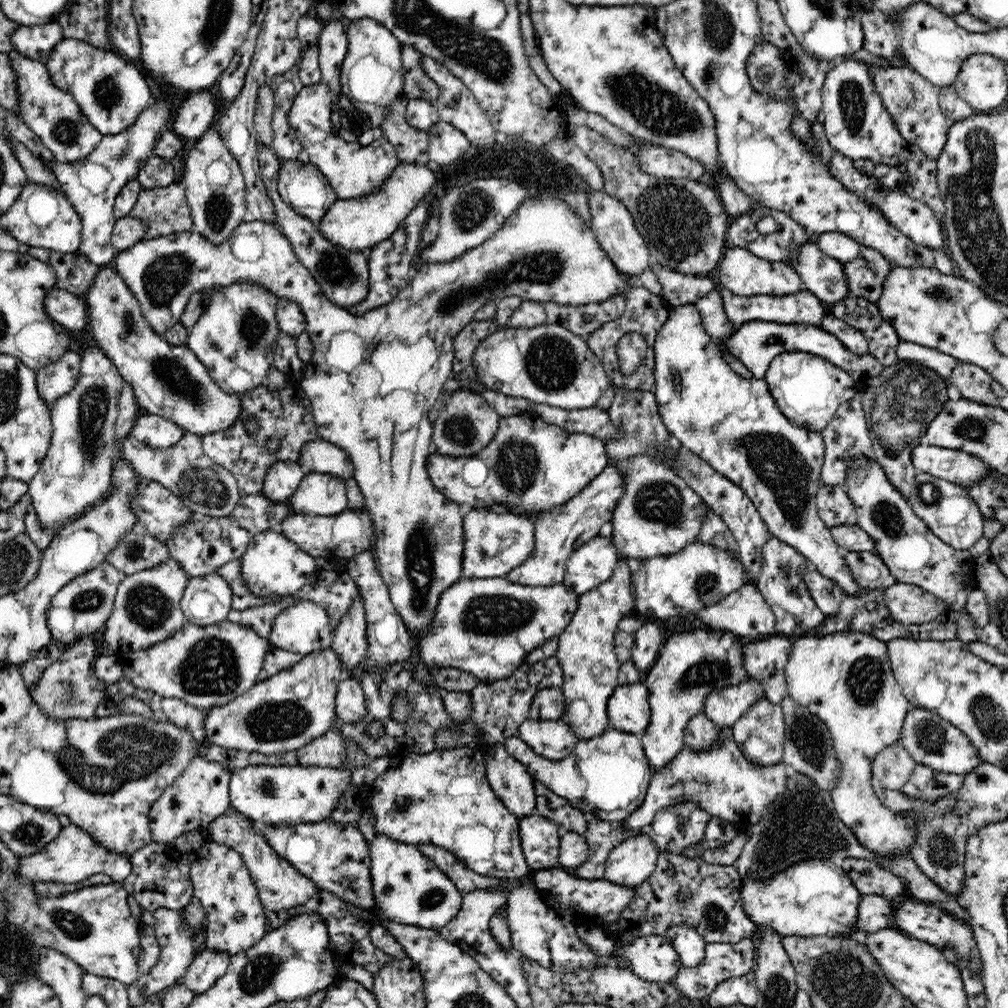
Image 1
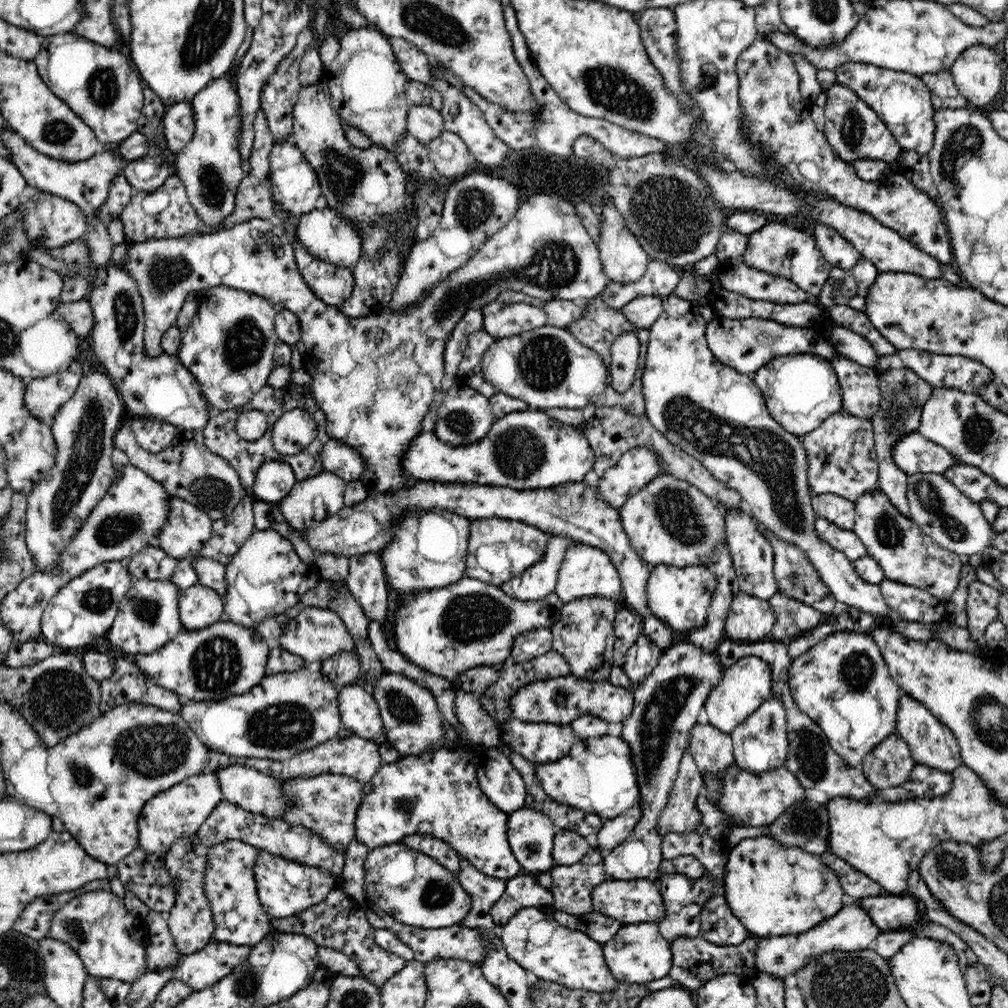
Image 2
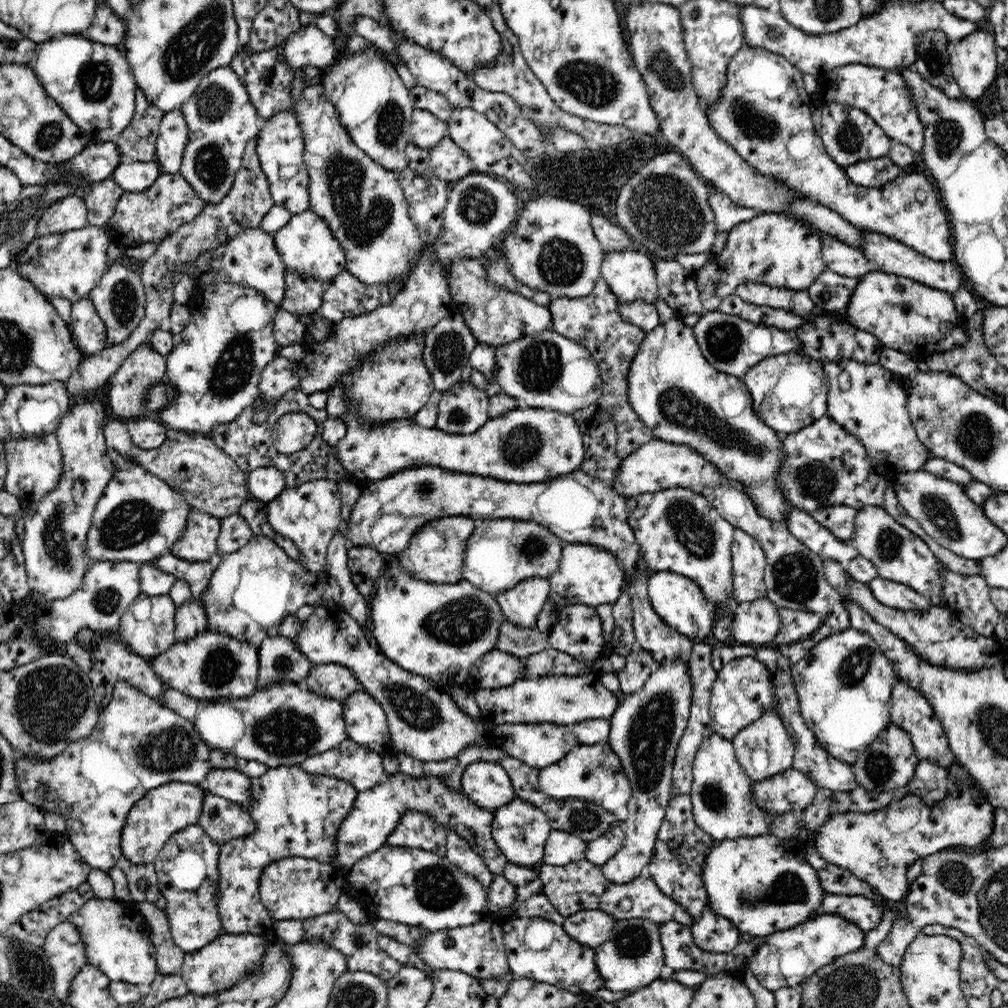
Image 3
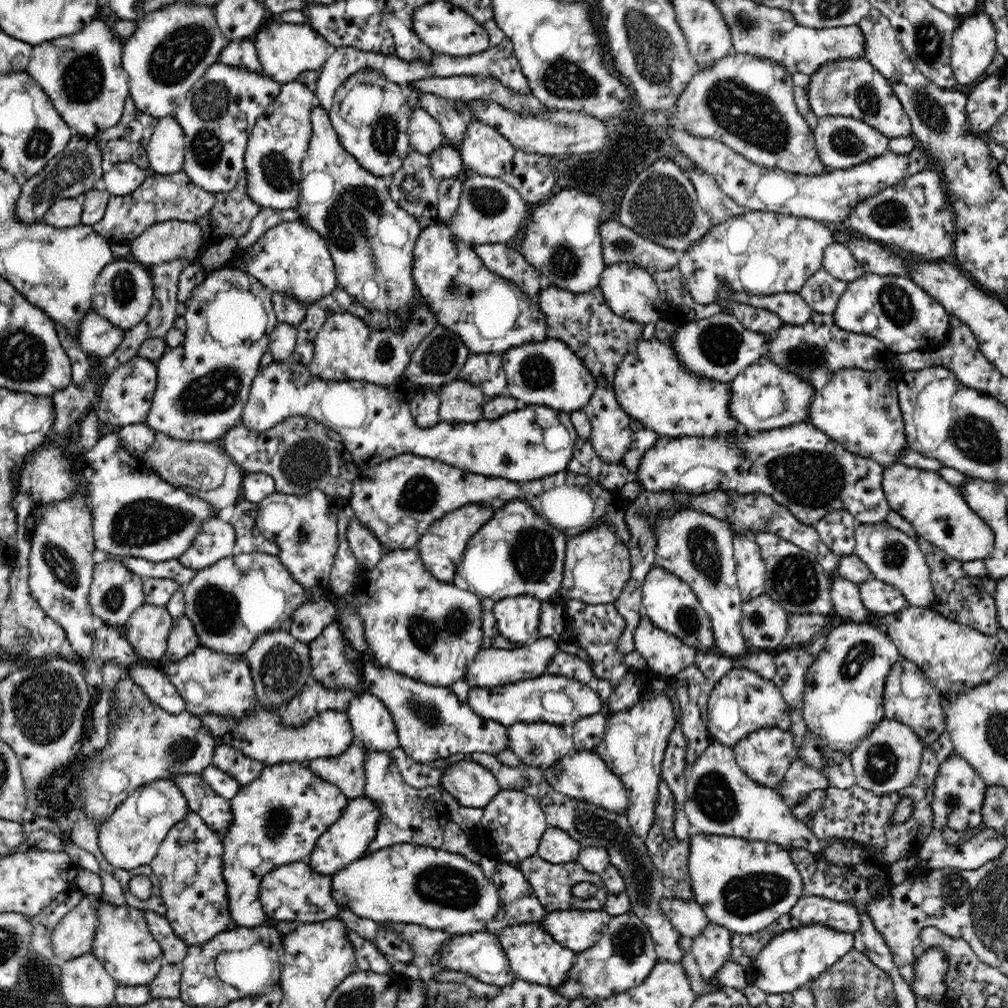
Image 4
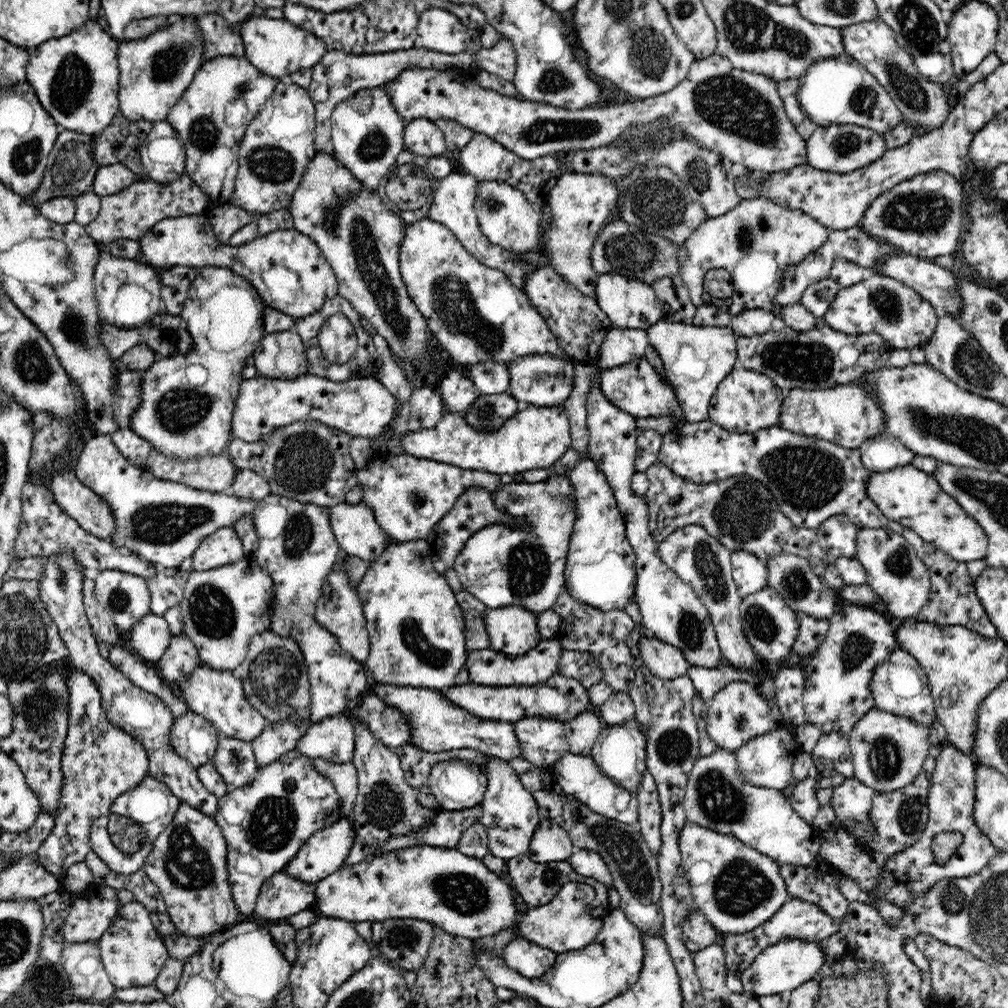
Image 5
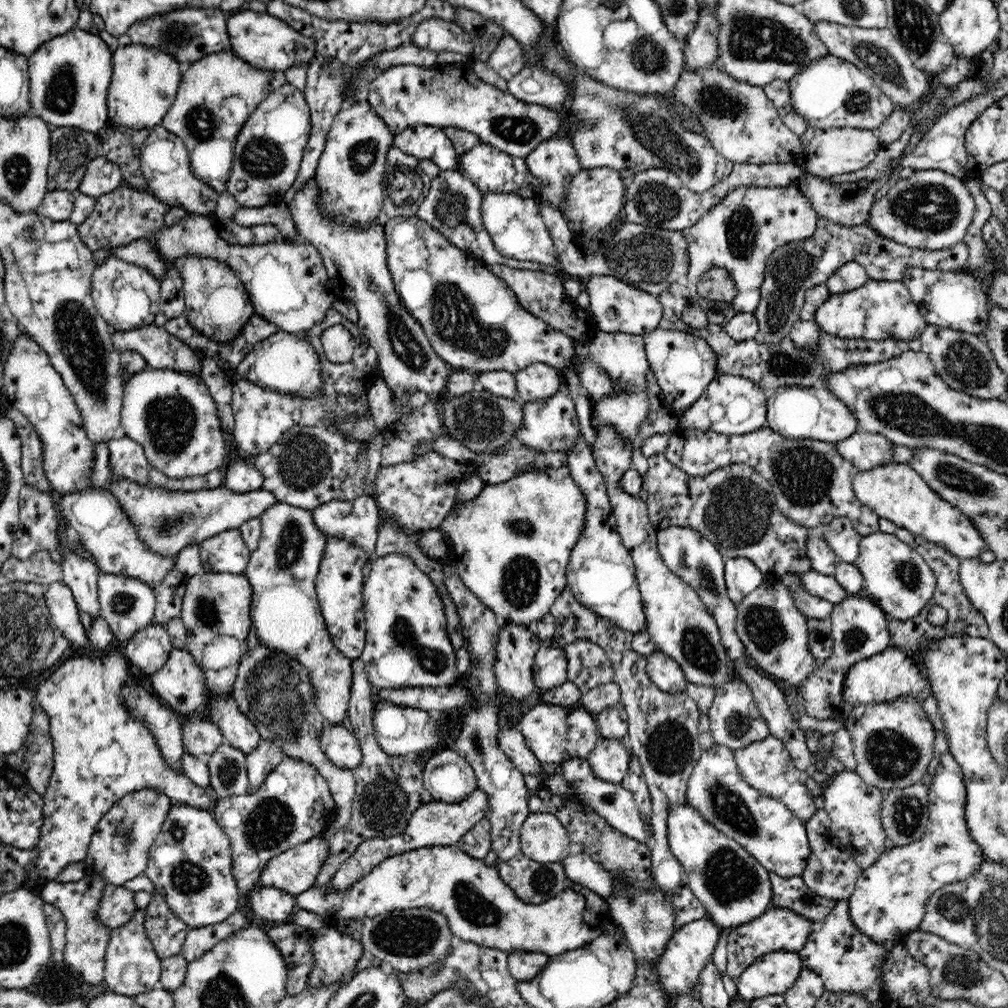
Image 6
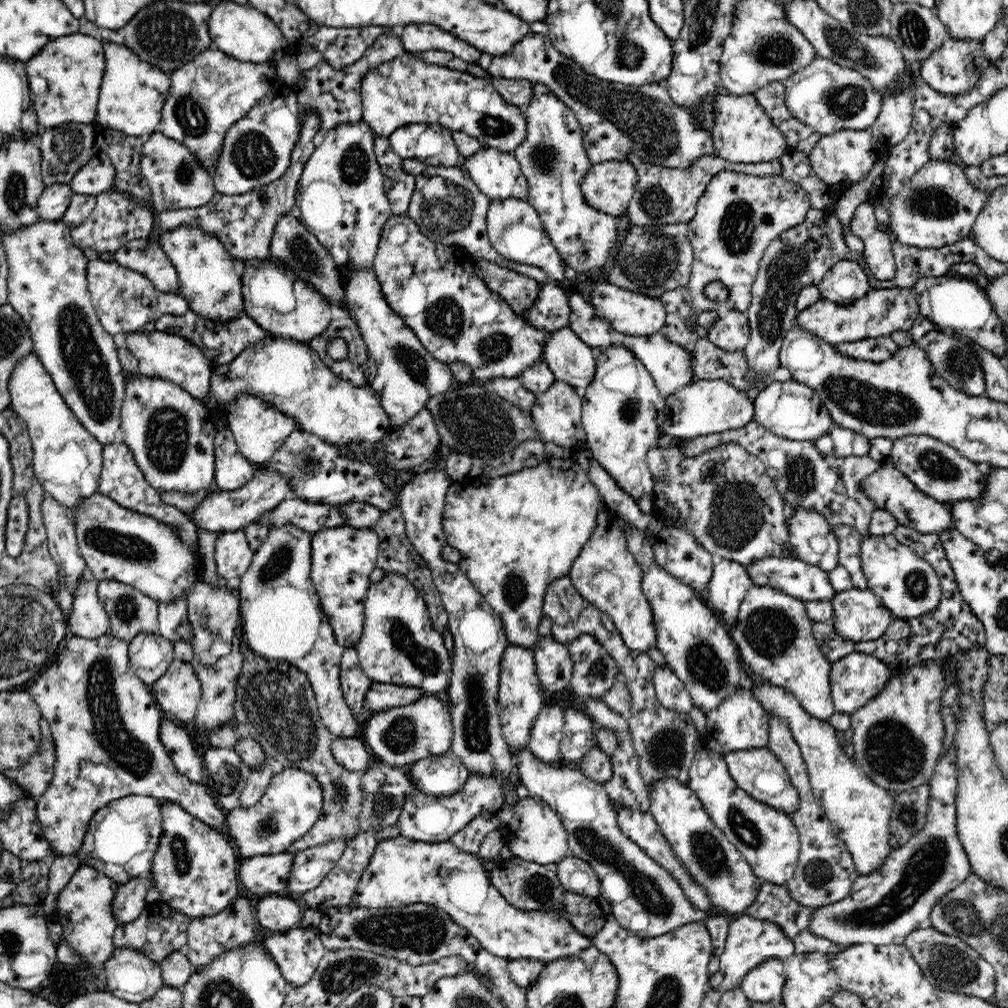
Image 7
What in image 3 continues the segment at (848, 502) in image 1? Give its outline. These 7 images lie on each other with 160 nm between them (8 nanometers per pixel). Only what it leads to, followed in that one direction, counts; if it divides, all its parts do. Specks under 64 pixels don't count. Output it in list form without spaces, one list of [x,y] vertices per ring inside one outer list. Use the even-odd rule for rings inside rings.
[[[834,505],[813,512],[815,521],[824,528],[828,527],[830,533],[844,543],[853,540],[855,529],[855,516],[857,510],[850,506]]]

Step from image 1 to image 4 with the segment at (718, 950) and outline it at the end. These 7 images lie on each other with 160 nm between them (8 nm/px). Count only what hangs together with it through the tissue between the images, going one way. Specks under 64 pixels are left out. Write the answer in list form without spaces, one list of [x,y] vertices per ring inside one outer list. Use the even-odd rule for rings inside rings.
[[[471,753],[470,758],[480,766],[486,767],[496,777],[501,789],[511,788],[511,790],[518,790],[533,796],[536,803],[542,808],[549,827],[567,832],[582,847],[606,849],[609,864],[616,867],[618,873],[625,880],[624,894],[630,901],[629,912],[638,915],[642,919],[642,923],[648,927],[658,958],[663,958],[674,964],[680,963],[683,951],[677,943],[681,934],[675,930],[671,920],[661,908],[661,902],[668,891],[664,886],[662,873],[652,862],[644,837],[632,830],[632,825],[628,822],[626,815],[607,812],[592,804],[556,792],[548,782],[545,769],[527,764],[521,764],[517,767],[509,766],[502,763],[497,755],[488,753]]]

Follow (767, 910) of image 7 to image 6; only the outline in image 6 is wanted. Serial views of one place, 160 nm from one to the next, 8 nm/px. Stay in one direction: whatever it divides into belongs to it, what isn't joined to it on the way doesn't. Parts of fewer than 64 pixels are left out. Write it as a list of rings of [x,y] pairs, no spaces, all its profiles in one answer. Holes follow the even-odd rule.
[[[769,873],[770,887],[772,887],[770,894],[770,907],[780,907],[788,909],[798,916],[806,918],[808,921],[812,921],[813,929],[816,930],[822,926],[824,919],[832,912],[835,900],[828,900],[826,898],[818,897],[816,893],[810,891],[808,886],[802,882],[802,877],[782,878],[776,873]]]

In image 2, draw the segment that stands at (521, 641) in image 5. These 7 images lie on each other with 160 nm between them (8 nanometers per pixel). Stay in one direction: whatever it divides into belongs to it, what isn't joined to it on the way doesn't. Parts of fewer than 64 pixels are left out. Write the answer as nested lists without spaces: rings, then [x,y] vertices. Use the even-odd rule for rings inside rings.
[[[551,535],[547,553],[522,574],[500,585],[500,589],[520,601],[539,601],[554,593],[564,552],[574,545],[572,539]]]

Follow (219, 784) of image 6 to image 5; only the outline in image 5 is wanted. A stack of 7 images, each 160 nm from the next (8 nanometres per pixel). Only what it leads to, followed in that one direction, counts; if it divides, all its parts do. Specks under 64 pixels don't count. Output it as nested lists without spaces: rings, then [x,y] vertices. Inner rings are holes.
[[[220,737],[212,760],[229,790],[250,784],[259,771],[252,744],[234,738]]]

